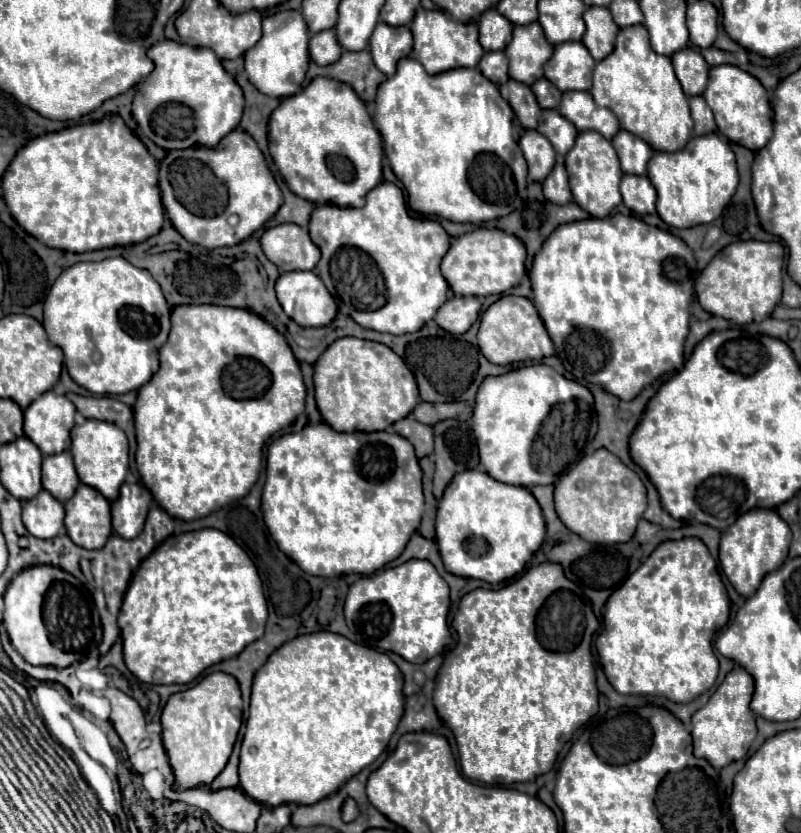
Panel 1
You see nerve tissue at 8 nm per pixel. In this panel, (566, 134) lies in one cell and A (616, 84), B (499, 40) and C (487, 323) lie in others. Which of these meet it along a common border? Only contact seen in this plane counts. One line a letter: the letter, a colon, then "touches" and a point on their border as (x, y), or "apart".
A: apart
B: apart
C: apart

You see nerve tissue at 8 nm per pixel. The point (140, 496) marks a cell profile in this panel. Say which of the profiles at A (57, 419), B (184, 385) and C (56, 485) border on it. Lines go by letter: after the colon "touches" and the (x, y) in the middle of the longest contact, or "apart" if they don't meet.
A: apart
B: touches (147, 490)
C: apart

